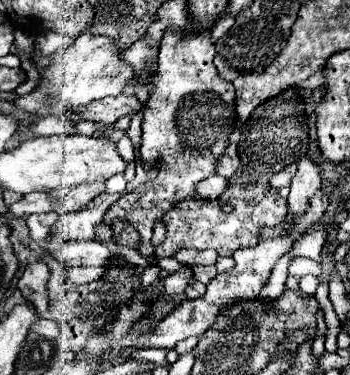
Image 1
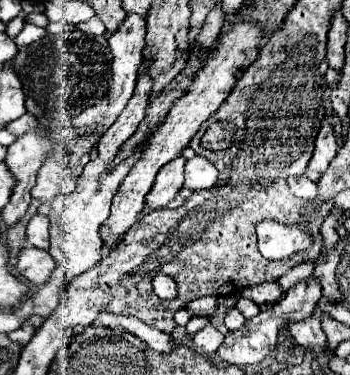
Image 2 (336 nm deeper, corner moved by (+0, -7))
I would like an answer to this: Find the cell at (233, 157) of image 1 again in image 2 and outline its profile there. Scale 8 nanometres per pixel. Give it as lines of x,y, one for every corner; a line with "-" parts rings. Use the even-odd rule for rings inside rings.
196,155
186,163
186,183
184,187
198,191
198,189
210,189
218,179
218,169
206,159

